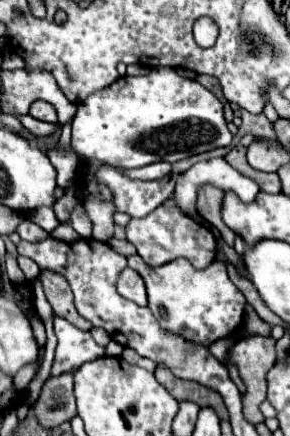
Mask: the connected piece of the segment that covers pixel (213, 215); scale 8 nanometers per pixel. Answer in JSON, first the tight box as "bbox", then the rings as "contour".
{"bbox":[197,187,235,247],"contour":[[[203,187],[199,191],[199,199],[197,199],[197,207],[199,207],[199,215],[209,221],[213,227],[219,229],[219,233],[225,237],[225,241],[231,247],[234,247],[235,233],[225,227],[223,219],[221,219],[221,199],[223,199],[223,191],[217,187]]]}

